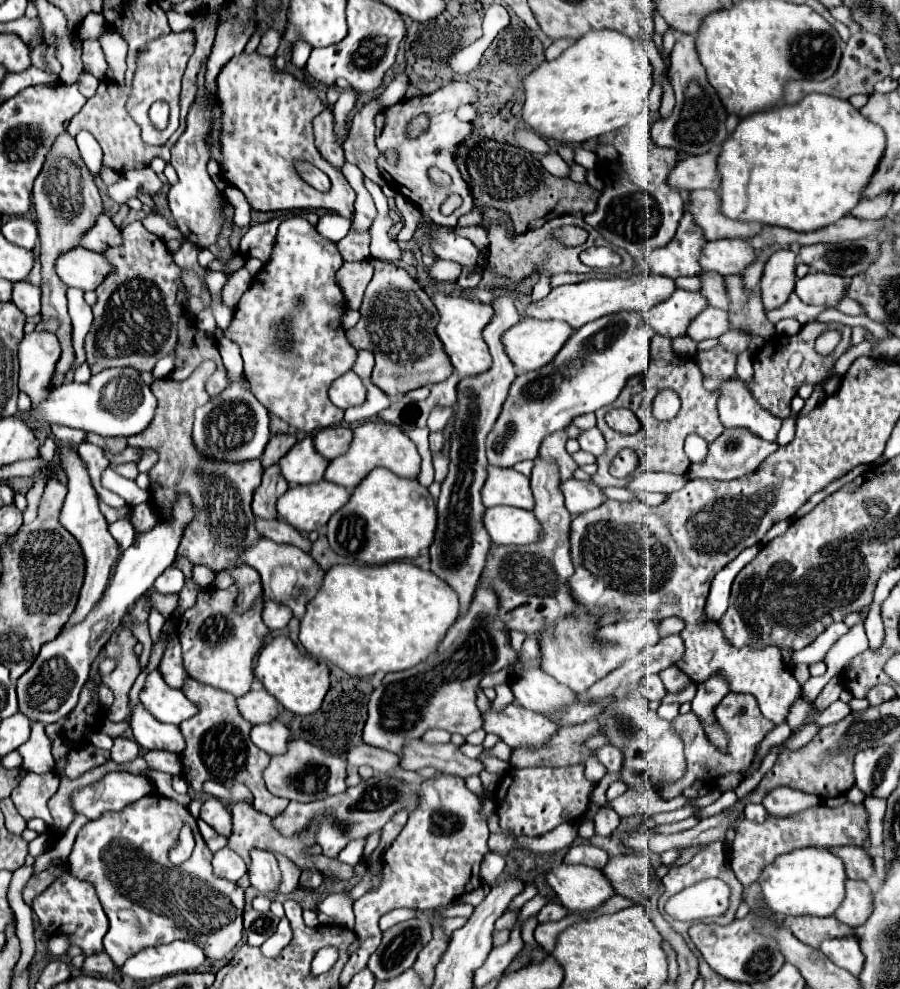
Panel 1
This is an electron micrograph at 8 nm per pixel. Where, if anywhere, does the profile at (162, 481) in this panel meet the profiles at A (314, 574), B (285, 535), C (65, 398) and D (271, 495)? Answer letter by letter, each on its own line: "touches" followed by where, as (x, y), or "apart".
A: touches (246, 548)
B: touches (255, 527)
C: touches (153, 413)
D: touches (253, 493)

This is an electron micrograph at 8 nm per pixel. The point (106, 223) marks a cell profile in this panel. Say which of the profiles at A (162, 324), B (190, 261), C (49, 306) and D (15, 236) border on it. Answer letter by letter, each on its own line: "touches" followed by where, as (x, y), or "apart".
A: touches (115, 245)
B: apart
C: touches (89, 227)
D: apart

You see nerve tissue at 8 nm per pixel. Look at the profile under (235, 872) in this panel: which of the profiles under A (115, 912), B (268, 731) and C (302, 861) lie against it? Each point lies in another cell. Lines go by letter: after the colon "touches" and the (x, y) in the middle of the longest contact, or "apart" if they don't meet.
A: touches (218, 876)
B: apart
C: touches (236, 853)

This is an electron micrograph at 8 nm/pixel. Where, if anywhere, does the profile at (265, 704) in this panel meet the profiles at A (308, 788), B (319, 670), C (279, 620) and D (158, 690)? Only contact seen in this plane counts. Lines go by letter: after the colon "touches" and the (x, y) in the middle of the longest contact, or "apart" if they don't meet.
A: apart
B: touches (273, 696)
C: apart
D: apart

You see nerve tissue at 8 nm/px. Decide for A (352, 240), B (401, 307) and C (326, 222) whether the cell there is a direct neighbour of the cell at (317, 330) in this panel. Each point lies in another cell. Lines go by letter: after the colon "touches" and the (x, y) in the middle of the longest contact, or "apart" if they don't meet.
A: touches (339, 252)
B: touches (349, 341)
C: touches (322, 236)

